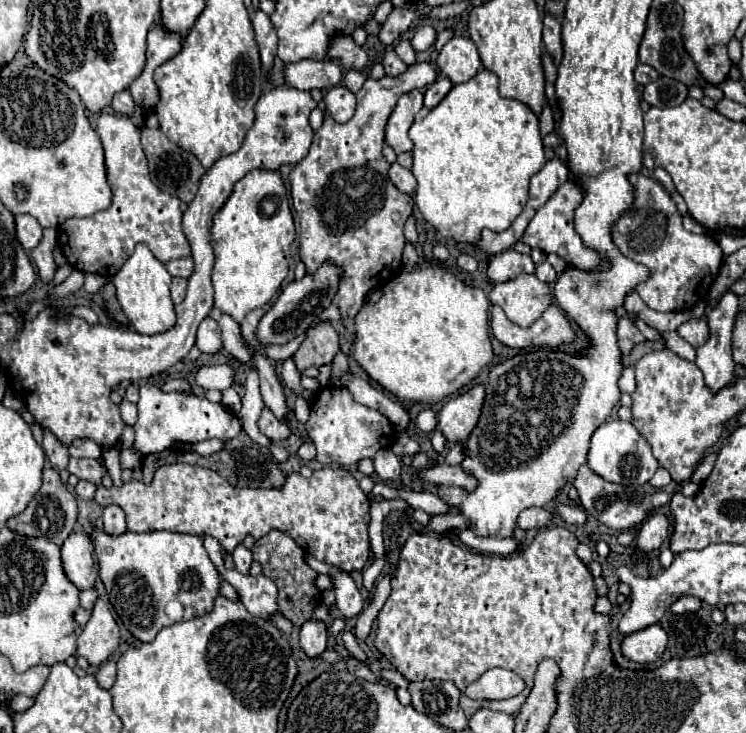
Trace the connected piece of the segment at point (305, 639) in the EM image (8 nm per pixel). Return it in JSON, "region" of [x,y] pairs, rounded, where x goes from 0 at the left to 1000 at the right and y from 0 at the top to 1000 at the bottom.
{"region":[[[416,844],[402,855],[402,883],[413,896],[426,896],[432,888],[437,888],[437,869],[440,853],[434,847]]]}

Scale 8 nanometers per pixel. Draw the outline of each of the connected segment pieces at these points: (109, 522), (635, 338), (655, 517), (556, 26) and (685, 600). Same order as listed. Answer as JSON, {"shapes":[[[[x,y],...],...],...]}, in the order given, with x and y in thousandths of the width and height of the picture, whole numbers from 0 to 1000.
{"shapes":[[[[142,689],[137,711],[139,711],[139,724],[147,730],[164,730],[169,724],[169,703],[158,689]]],[[[847,430],[845,435],[831,435],[828,438],[828,462],[831,462],[828,468],[831,468],[831,476],[834,476],[836,484],[845,482],[853,468],[863,465],[863,457],[850,446],[850,432],[853,430]]],[[[874,700],[863,714],[861,719],[855,722],[855,733],[853,733],[853,741],[861,752],[871,754],[871,752],[882,752],[893,735],[898,730],[898,714],[895,714],[895,705],[887,703],[887,700]]],[[[729,20],[729,42],[727,56],[732,70],[743,78],[743,86],[748,89],[753,83],[753,50],[751,50],[751,29],[743,20]]],[[[912,814],[898,825],[898,834],[901,836],[930,836],[938,831],[938,825],[941,820],[933,814]]]]}

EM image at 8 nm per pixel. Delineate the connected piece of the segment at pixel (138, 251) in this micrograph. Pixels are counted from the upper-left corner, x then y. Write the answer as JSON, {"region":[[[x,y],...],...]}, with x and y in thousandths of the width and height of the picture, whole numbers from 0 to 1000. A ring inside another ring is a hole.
{"region":[[[182,334],[180,345],[174,353],[164,362],[164,367],[150,378],[150,386],[155,389],[155,402],[164,424],[169,427],[174,443],[185,454],[193,457],[209,457],[220,454],[233,446],[236,441],[236,427],[233,427],[233,413],[228,408],[228,372],[223,364],[204,348],[204,342],[196,334]]]}

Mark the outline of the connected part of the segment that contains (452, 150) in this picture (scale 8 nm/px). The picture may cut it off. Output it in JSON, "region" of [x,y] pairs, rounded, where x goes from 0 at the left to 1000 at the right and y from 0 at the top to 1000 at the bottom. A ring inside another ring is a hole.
{"region":[[[643,94],[630,111],[625,113],[614,113],[609,116],[601,130],[560,168],[555,168],[550,173],[550,190],[555,195],[555,203],[552,203],[552,211],[555,211],[555,225],[552,225],[552,236],[560,247],[560,255],[558,255],[558,282],[563,285],[563,291],[568,293],[568,299],[574,304],[579,304],[590,321],[595,326],[609,326],[609,329],[617,329],[617,332],[638,332],[641,329],[641,321],[646,312],[660,312],[660,315],[678,315],[678,310],[684,310],[684,304],[700,291],[700,282],[705,280],[708,274],[708,250],[710,250],[710,241],[718,239],[732,217],[729,217],[729,198],[727,198],[727,184],[724,184],[724,173],[721,173],[721,157],[700,138],[692,138],[692,135],[678,135],[678,132],[670,132],[668,130],[668,105],[665,100],[654,97],[654,94]]]}

